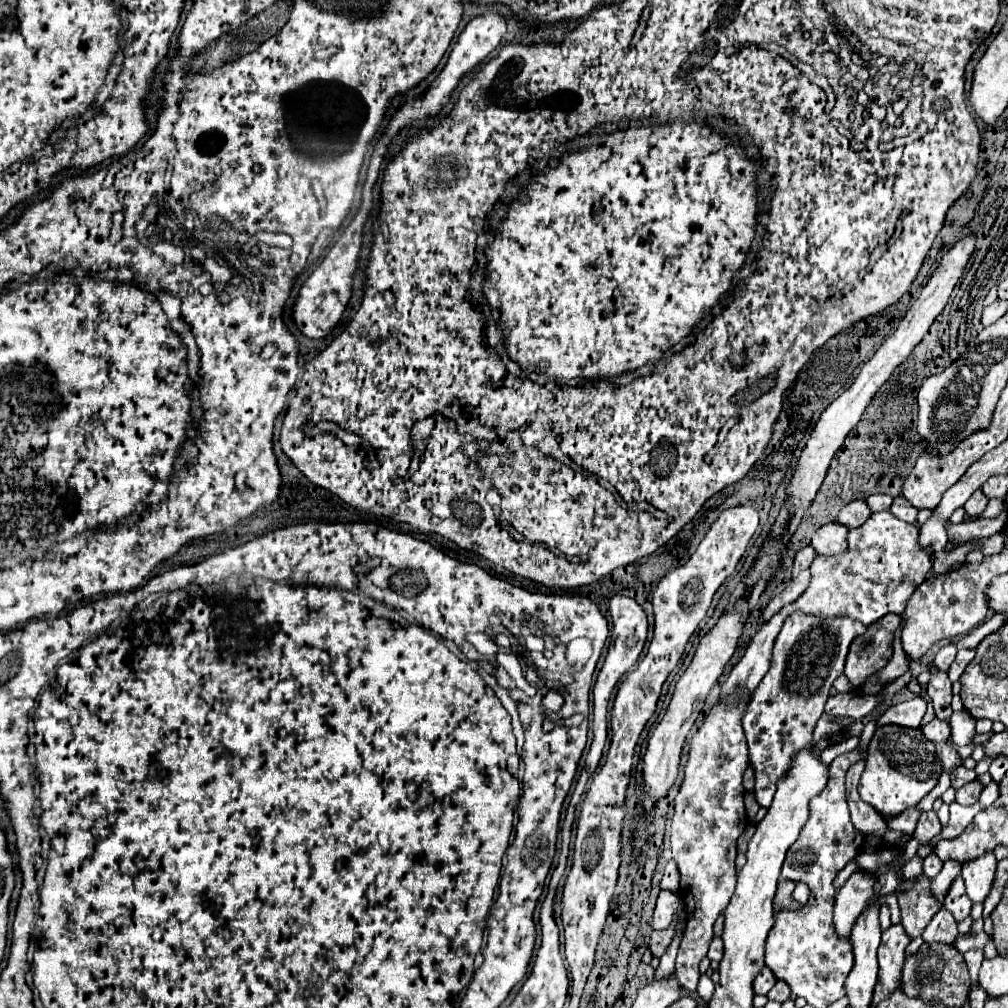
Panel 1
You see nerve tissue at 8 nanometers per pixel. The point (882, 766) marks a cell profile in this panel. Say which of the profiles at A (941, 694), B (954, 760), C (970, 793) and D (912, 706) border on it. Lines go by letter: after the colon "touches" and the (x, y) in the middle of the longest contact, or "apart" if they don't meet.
A: apart
B: touches (941, 762)
C: apart
D: touches (900, 725)

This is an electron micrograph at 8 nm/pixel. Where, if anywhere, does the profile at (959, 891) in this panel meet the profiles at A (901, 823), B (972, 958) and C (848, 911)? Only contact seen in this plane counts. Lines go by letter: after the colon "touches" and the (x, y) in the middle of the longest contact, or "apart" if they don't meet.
A: apart
B: apart
C: apart

